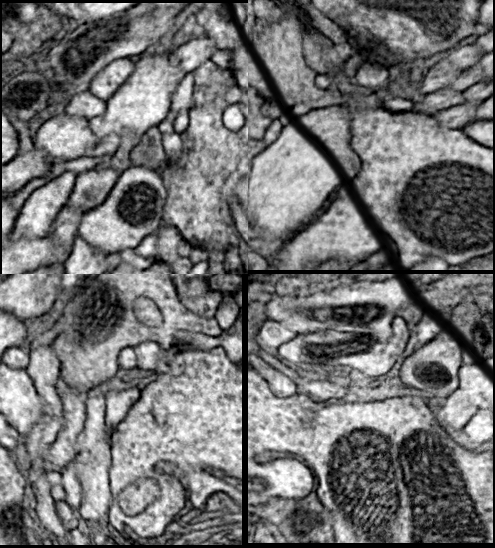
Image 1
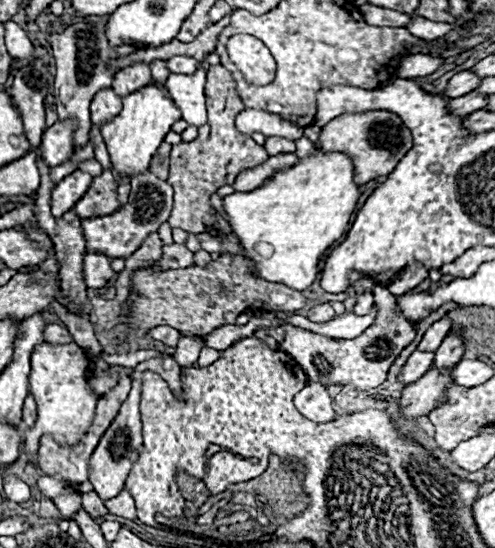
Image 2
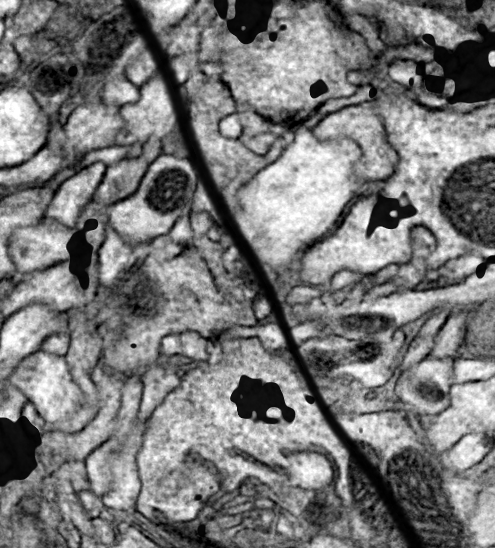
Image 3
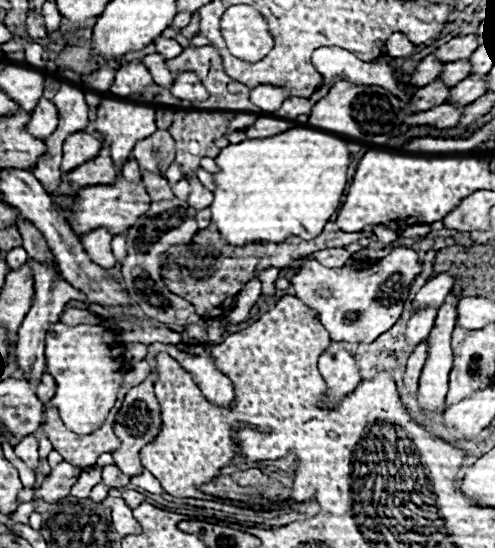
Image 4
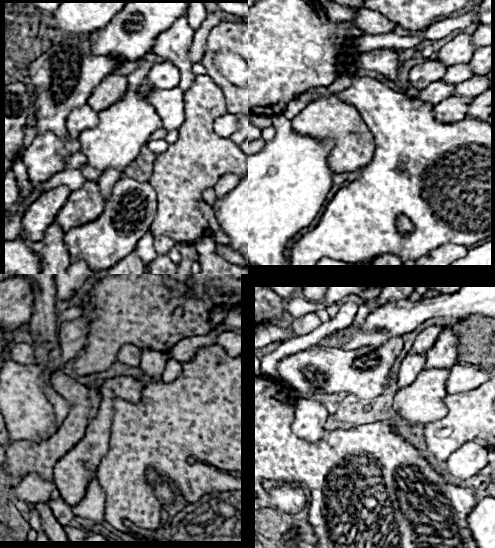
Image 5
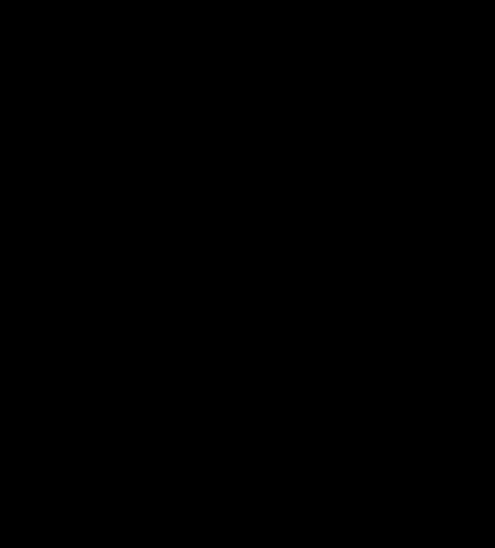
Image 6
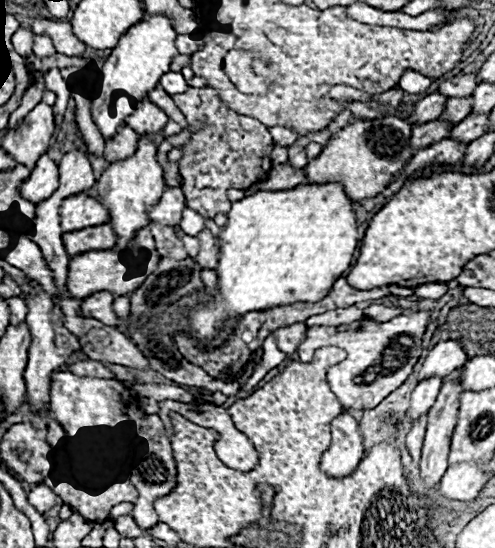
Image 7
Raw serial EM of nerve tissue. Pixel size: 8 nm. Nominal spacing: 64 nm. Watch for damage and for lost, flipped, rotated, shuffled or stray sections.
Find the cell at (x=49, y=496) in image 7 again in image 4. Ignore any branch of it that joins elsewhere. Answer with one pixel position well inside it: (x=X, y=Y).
(x=28, y=448)

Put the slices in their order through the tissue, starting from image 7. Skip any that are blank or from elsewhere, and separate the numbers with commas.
7, 4, 2, 5, 3, 1

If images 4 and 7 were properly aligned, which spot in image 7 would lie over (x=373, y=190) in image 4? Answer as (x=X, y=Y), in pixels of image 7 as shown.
(x=387, y=248)

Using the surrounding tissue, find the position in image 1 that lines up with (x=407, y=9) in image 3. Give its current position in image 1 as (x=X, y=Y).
(x=373, y=12)

